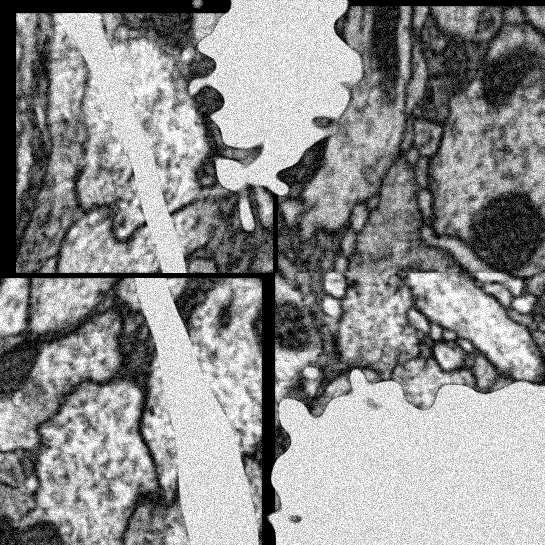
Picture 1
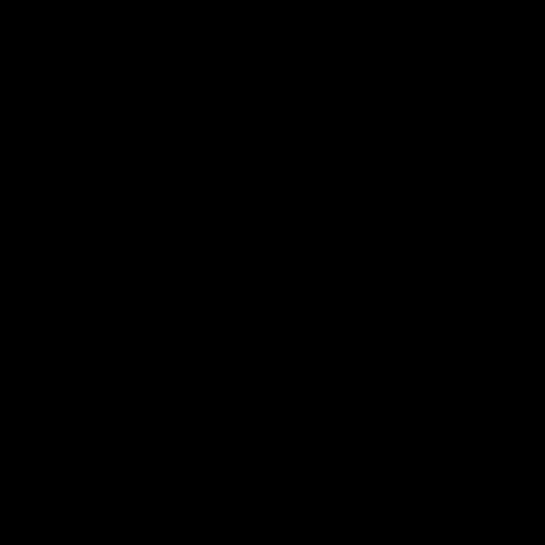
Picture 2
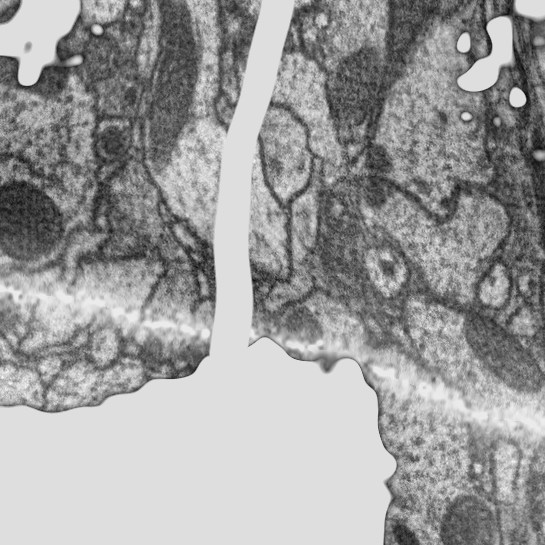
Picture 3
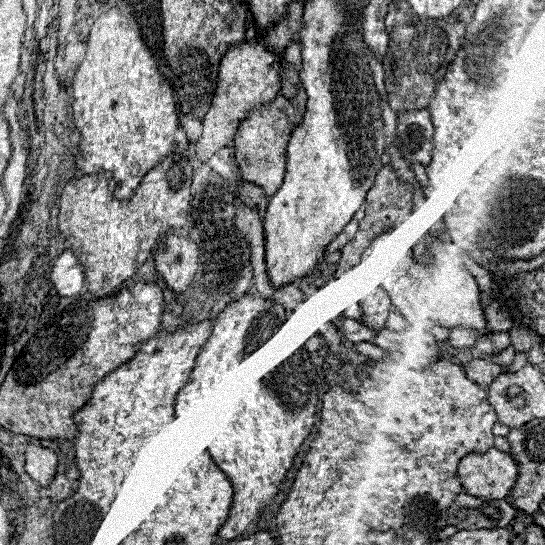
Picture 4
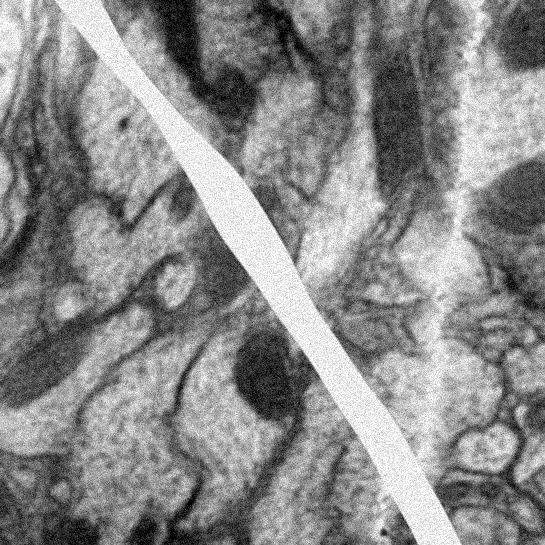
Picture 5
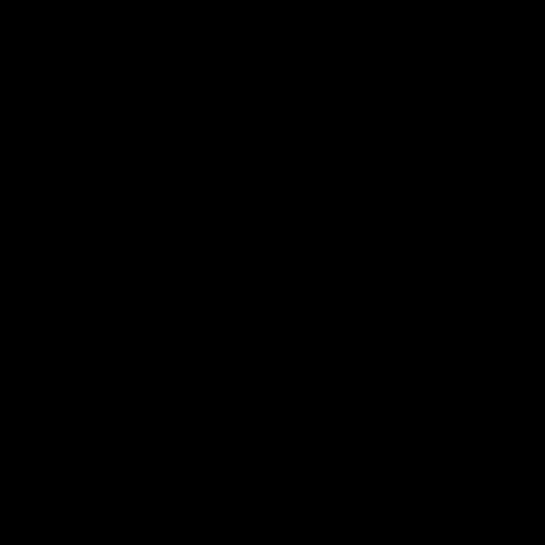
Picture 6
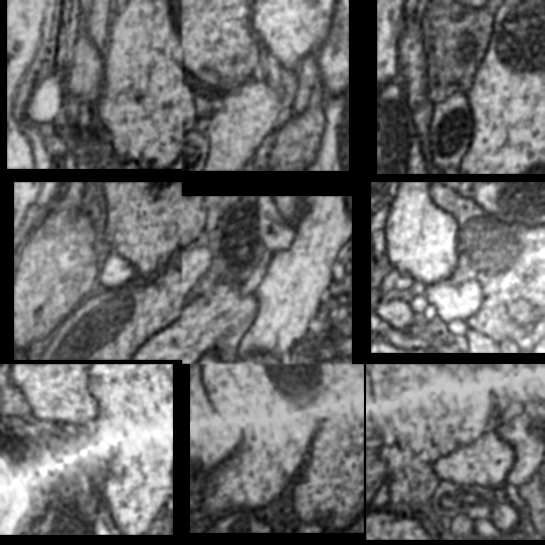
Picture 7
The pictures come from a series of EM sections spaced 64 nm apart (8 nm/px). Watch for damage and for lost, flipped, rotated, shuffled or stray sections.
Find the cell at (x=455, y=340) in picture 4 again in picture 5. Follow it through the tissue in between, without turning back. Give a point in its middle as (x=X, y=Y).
(x=510, y=301)

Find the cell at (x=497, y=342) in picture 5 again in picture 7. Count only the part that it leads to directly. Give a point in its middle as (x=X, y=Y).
(x=479, y=346)

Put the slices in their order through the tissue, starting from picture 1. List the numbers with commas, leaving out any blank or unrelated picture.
1, 3, 4, 5, 7

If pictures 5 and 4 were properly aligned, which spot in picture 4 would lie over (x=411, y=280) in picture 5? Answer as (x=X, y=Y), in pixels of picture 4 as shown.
(x=400, y=302)

